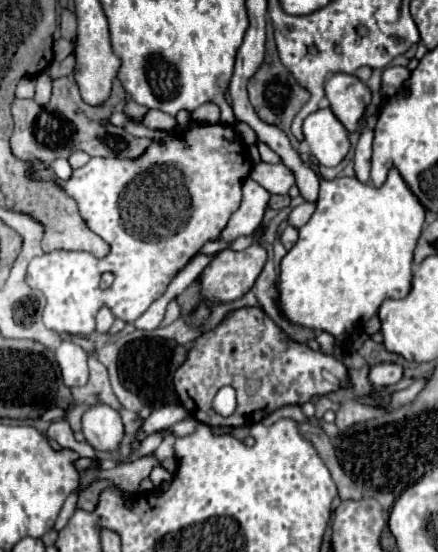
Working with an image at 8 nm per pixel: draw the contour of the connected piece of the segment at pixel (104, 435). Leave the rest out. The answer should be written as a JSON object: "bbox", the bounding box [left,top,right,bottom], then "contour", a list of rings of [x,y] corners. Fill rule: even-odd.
{"bbox":[82,401,124,451],"contour":[[[98,401],[84,411],[82,433],[96,451],[114,451],[124,437],[122,417],[116,409]]]}

